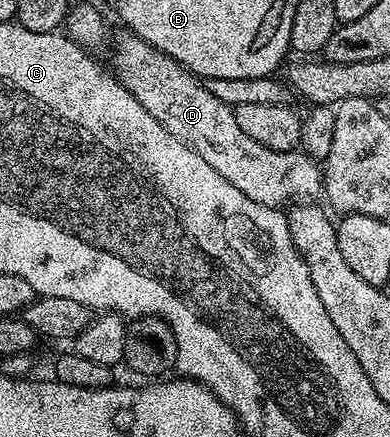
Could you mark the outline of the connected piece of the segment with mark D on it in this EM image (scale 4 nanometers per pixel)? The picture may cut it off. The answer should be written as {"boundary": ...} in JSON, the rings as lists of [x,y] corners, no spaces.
{"boundary":[[[130,33],[115,43],[115,56],[111,63],[113,74],[129,93],[177,141],[189,145],[197,157],[205,160],[205,165],[217,169],[229,185],[241,189],[249,201],[257,201],[262,207],[282,208],[286,205],[299,205],[304,201],[320,198],[323,189],[322,166],[302,149],[278,151],[265,149],[253,137],[248,137],[237,126],[235,108],[225,105],[225,101],[209,93],[206,82],[194,75],[188,67],[182,67],[176,59],[161,53],[141,37]]]}

